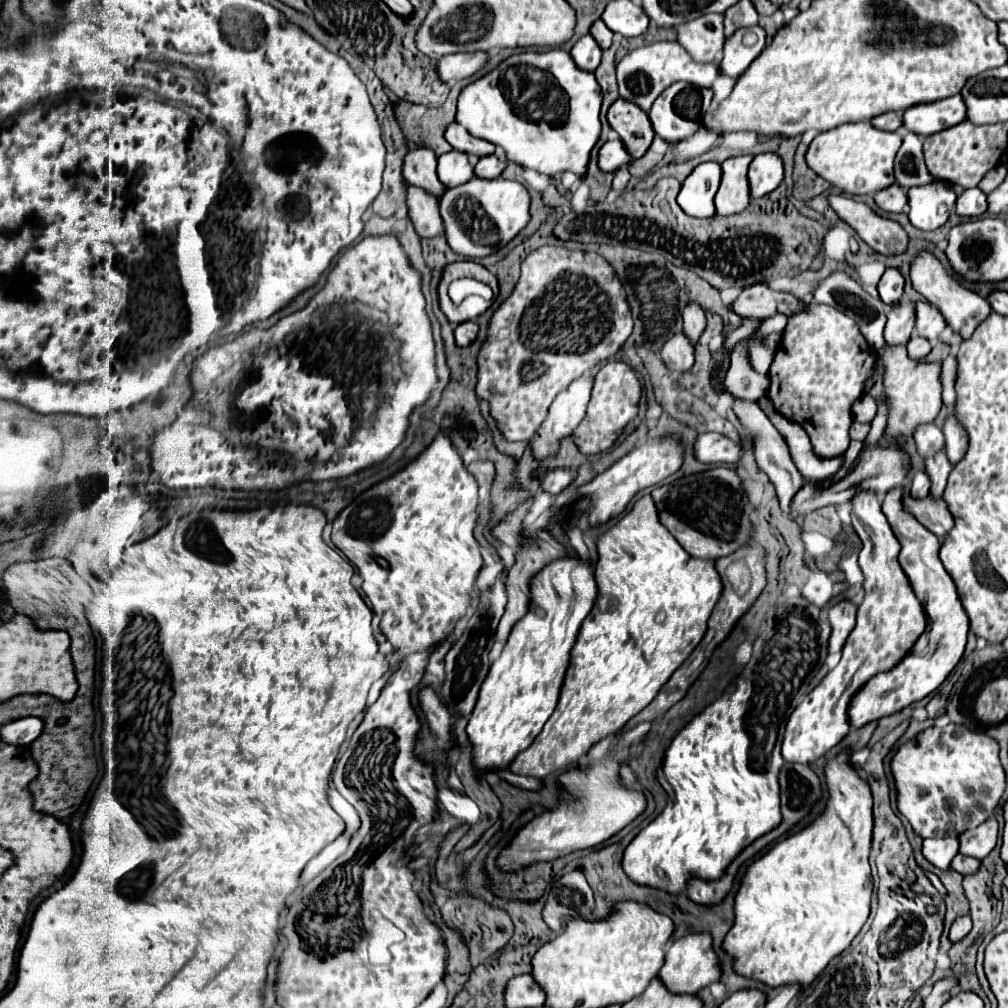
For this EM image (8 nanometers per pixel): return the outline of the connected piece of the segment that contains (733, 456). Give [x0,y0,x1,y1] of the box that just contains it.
[695,433,743,463]

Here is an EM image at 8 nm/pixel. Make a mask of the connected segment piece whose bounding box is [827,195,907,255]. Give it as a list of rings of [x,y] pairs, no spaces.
[[[827,195],[827,201],[831,205],[831,209],[847,223],[855,229],[855,233],[869,245],[873,247],[877,253],[883,253],[883,255],[897,255],[897,253],[903,253],[907,249],[907,233],[903,231],[903,227],[897,223],[897,221],[891,221],[887,217],[881,217],[877,215],[873,209],[869,209],[867,203],[861,203],[861,201],[853,201],[851,197],[845,197],[845,195]]]

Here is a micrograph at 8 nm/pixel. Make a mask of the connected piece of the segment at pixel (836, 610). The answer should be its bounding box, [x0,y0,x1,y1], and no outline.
[829,601,857,659]

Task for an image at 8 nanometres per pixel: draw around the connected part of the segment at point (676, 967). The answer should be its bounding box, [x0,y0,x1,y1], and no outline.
[659,933,721,995]

